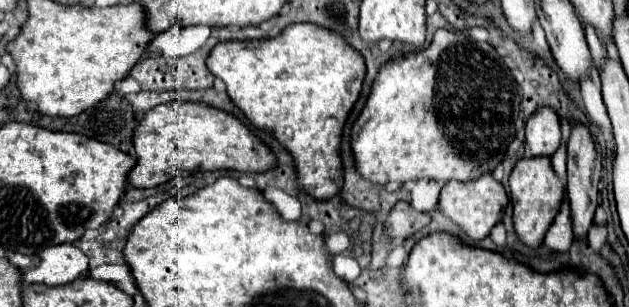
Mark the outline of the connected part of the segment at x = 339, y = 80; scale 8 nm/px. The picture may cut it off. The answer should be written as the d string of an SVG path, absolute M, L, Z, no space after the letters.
M292 24L282 30L276 38L244 40L244 42L220 42L212 48L208 60L208 70L226 84L230 100L244 112L244 116L258 128L268 130L280 146L284 146L292 160L296 172L296 184L316 200L330 200L342 188L340 172L340 132L358 100L362 80L366 74L364 58L350 48L342 36L324 30L314 24Z

